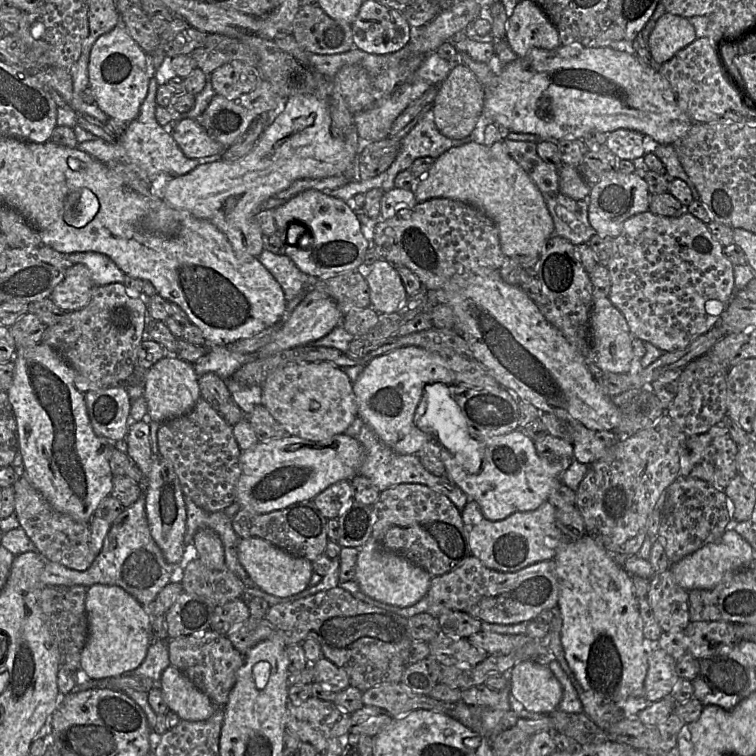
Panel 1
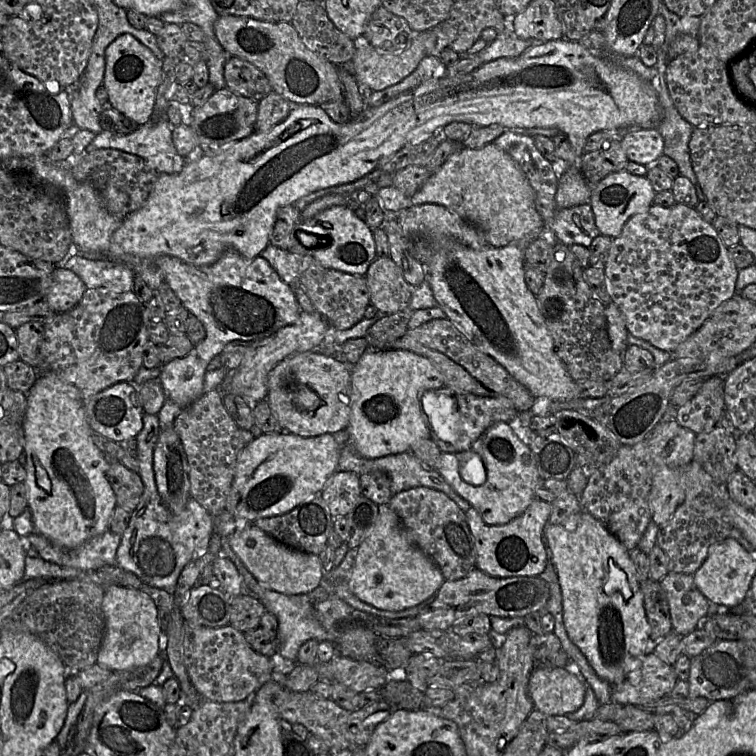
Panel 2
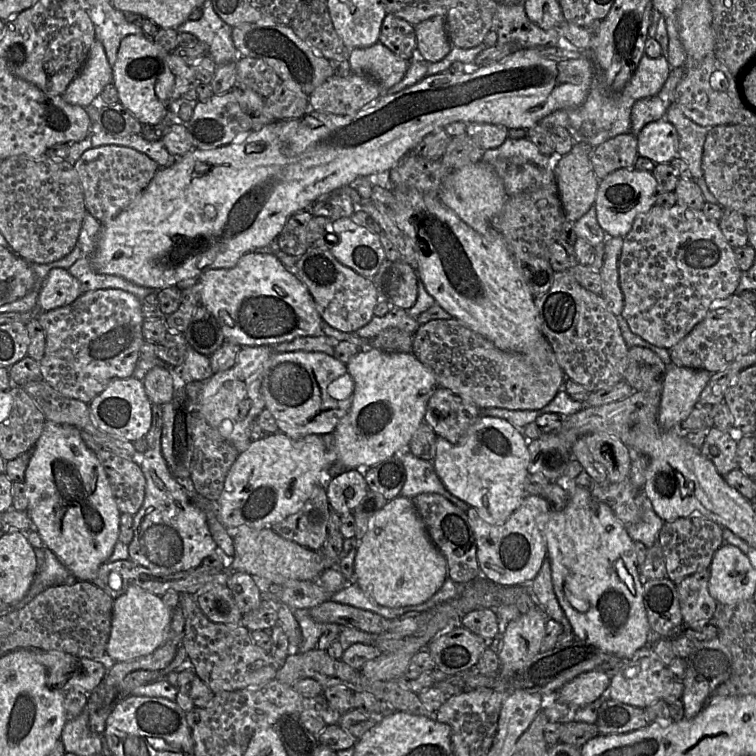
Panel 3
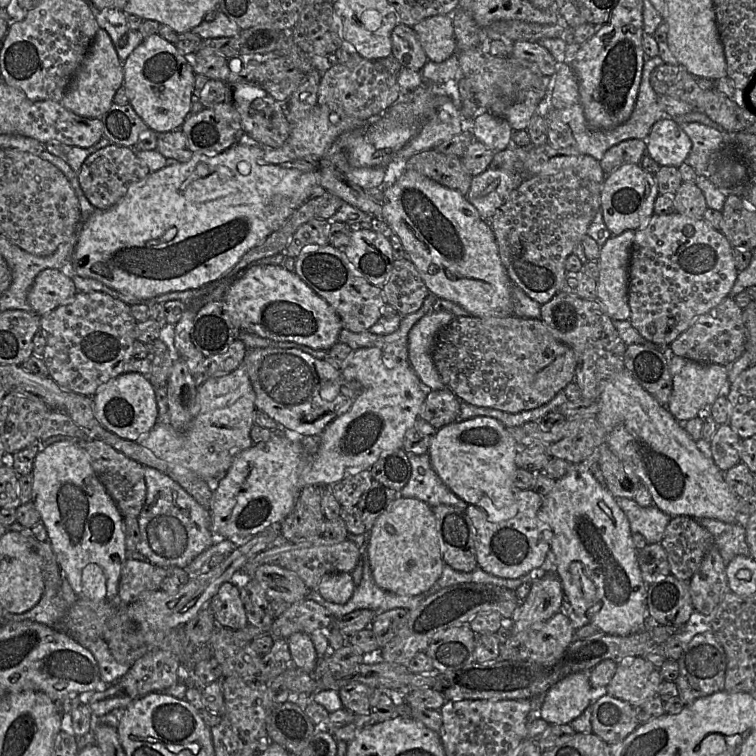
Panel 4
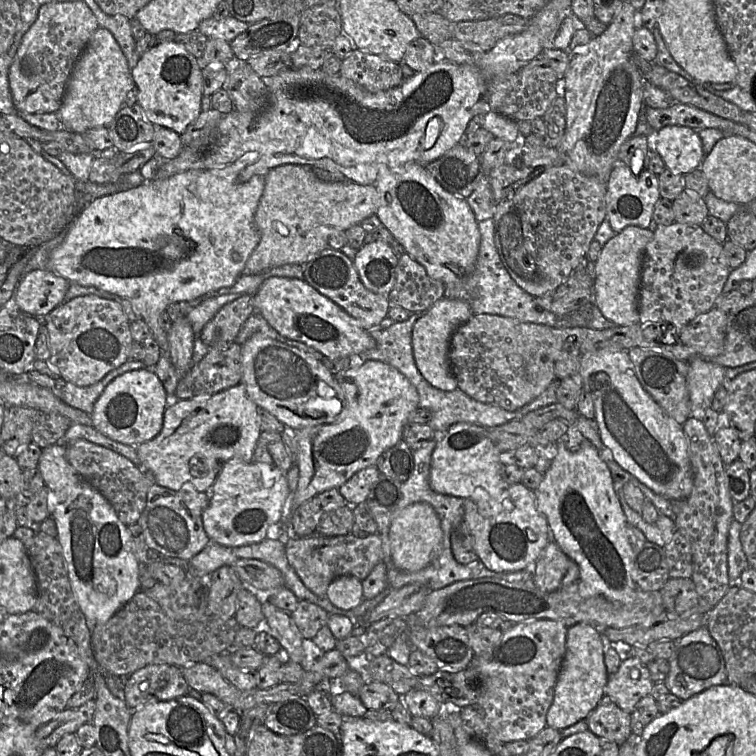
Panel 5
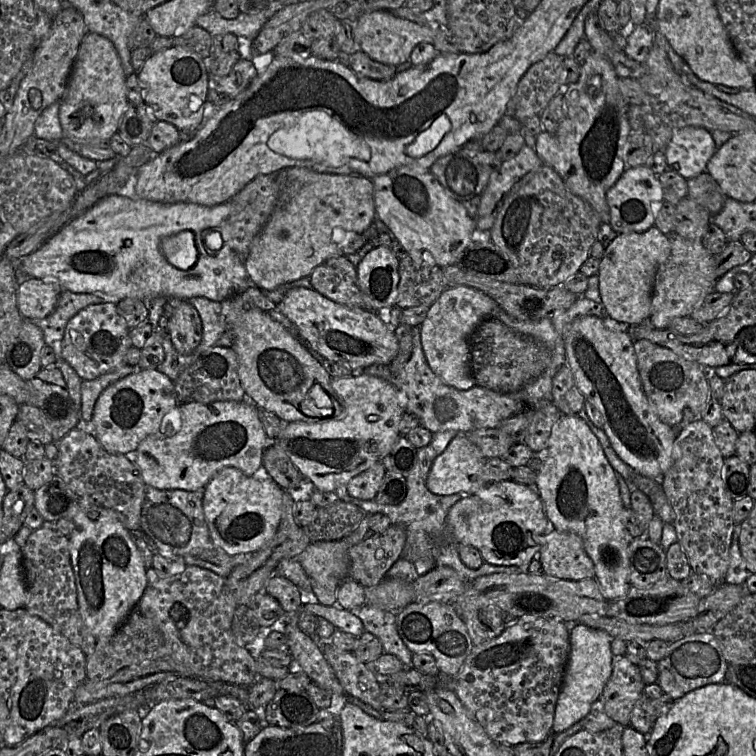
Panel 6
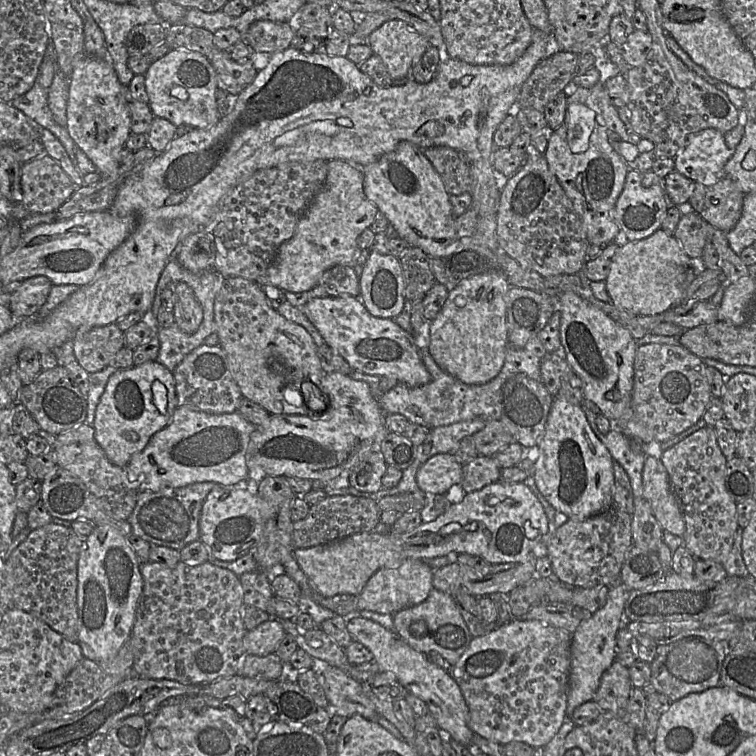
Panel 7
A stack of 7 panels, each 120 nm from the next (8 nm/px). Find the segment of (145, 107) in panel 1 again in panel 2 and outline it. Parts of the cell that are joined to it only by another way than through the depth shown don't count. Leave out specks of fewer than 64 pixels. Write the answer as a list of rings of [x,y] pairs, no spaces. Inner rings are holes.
[[[166,114],[159,118],[153,115],[147,123],[140,125],[130,134],[113,134],[103,130],[95,136],[84,153],[91,153],[99,149],[116,149],[142,158],[159,174],[177,174],[183,170],[188,160],[179,155],[175,149],[172,141],[172,129],[174,127],[168,121]]]

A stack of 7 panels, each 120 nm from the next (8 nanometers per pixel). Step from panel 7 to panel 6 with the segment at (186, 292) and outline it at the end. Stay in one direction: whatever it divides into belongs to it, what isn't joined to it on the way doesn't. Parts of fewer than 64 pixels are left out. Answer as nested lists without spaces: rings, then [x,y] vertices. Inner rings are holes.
[[[167,297],[173,307],[168,320],[168,336],[175,349],[182,353],[191,353],[202,339],[202,322],[199,313],[187,300]]]

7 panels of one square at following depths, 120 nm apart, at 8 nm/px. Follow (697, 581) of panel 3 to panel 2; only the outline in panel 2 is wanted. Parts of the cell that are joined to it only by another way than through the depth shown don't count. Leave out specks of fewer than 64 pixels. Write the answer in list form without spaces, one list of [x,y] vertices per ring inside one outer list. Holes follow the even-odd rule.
[[[669,572],[659,582],[669,603],[672,632],[686,636],[700,627],[710,602],[697,588],[693,574]]]

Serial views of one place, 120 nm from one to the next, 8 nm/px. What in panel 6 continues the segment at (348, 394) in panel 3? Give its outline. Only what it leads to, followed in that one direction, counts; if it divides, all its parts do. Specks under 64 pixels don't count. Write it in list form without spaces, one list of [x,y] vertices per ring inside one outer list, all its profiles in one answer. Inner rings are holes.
[[[241,294],[221,303],[226,329],[233,332],[234,342],[231,347],[237,355],[239,379],[249,401],[256,407],[275,413],[285,423],[316,422],[336,413],[339,404],[331,386],[332,377],[288,329],[275,321],[268,312],[250,306]]]

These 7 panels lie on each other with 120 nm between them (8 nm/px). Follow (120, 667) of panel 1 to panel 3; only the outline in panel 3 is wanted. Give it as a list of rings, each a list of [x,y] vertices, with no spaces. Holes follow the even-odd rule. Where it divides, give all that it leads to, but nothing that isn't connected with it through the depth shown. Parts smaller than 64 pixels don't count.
[[[130,587],[113,602],[111,632],[106,654],[117,662],[127,662],[154,653],[167,640],[172,610],[154,595],[139,587]]]

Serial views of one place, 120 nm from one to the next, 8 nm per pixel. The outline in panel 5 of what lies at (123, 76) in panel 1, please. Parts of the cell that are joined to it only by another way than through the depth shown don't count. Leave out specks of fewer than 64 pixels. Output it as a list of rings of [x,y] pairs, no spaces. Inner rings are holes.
[[[177,42],[158,43],[140,57],[137,65],[131,69],[131,75],[138,90],[137,104],[155,127],[168,128],[181,135],[201,114],[202,69],[198,65],[198,59]]]

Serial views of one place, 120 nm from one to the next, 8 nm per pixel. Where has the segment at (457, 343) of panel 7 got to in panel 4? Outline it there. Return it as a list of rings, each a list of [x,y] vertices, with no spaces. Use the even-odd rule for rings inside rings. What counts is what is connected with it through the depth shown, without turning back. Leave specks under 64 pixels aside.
[[[448,311],[427,313],[408,335],[408,362],[420,381],[431,390],[445,388],[434,365],[432,350],[438,333],[454,318]]]

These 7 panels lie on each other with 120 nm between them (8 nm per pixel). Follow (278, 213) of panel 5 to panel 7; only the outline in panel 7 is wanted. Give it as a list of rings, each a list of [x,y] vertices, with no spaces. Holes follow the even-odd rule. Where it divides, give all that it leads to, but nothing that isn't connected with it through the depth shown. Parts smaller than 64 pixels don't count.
[[[331,160],[327,166],[327,177],[322,189],[298,220],[292,237],[279,246],[272,264],[259,282],[260,286],[273,285],[283,291],[301,293],[318,285],[323,273],[333,266],[357,265],[358,237],[372,225],[379,211],[365,195],[364,174],[359,166],[345,160]]]

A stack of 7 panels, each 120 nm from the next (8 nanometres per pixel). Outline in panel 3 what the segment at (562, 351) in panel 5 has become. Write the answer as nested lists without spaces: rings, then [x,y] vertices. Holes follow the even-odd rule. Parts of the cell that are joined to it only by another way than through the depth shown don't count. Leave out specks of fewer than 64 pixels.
[[[456,319],[431,320],[417,328],[412,354],[435,375],[439,387],[480,410],[539,410],[563,388],[566,376],[543,336],[526,353],[502,351]]]

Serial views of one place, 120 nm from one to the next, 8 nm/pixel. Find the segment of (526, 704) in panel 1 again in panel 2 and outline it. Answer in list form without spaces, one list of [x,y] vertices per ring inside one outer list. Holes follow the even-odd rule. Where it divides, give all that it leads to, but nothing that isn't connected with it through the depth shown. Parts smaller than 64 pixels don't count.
[[[536,665],[528,681],[534,709],[550,715],[567,715],[584,702],[586,684],[564,668]]]

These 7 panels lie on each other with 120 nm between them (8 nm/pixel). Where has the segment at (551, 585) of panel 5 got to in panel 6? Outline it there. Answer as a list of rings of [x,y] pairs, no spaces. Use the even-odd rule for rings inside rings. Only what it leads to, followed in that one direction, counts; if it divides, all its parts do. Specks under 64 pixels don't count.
[[[554,530],[536,559],[547,576],[574,581],[595,578],[594,564],[575,533]]]

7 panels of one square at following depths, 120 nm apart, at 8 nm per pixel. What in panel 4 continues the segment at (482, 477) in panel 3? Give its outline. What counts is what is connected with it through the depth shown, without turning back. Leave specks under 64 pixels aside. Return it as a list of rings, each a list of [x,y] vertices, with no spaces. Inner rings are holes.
[[[474,417],[465,421],[455,421],[438,429],[429,447],[431,465],[440,480],[467,504],[481,505],[481,513],[486,513],[492,521],[506,520],[517,512],[523,512],[522,496],[528,490],[517,490],[514,479],[518,469],[515,458],[518,445],[508,428],[490,417]]]

